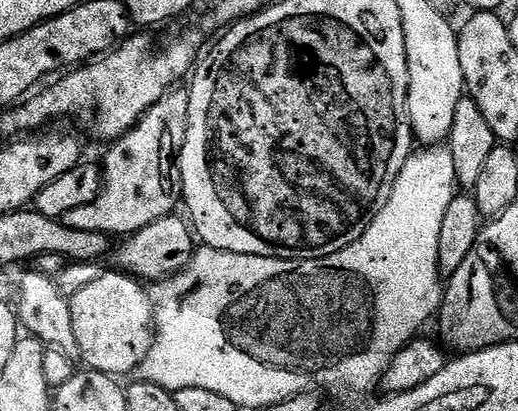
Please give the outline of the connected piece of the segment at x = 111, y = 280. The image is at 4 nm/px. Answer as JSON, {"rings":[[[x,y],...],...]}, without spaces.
{"rings":[[[106,270],[96,282],[69,297],[72,310],[72,326],[76,329],[76,342],[80,342],[81,363],[87,369],[103,372],[106,376],[123,378],[130,371],[141,369],[148,350],[154,344],[154,311],[150,305],[150,293],[135,277],[117,270]]]}

